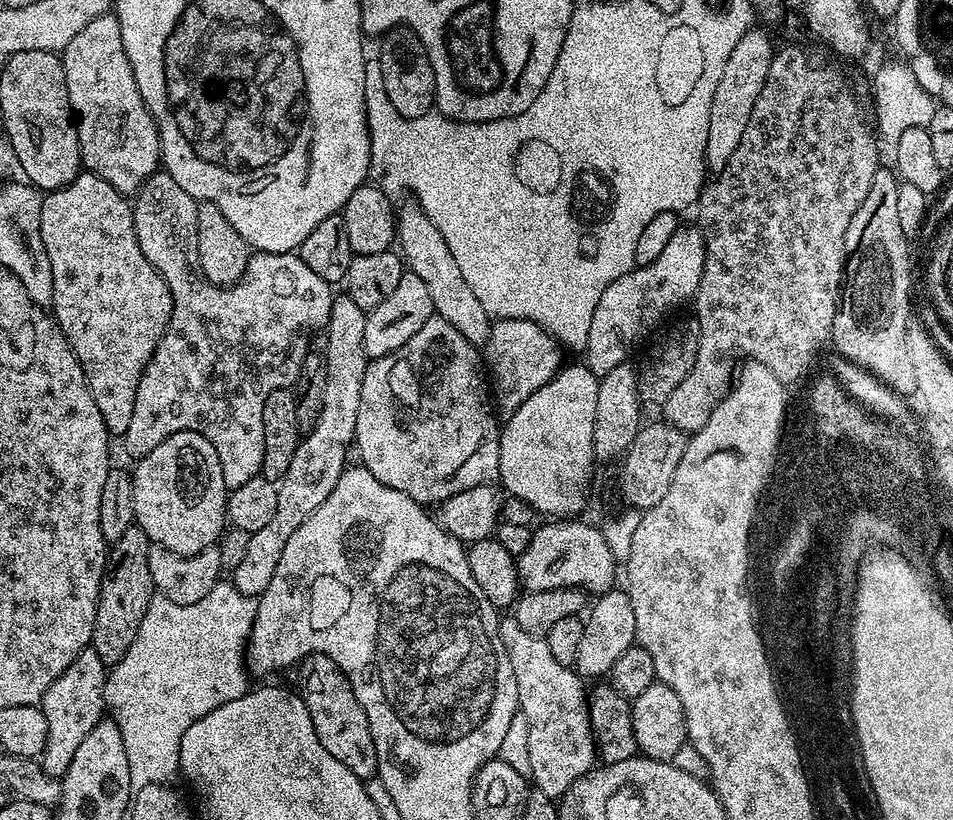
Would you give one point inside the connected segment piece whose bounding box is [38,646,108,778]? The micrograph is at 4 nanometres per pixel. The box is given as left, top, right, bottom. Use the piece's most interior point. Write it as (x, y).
(74, 704)

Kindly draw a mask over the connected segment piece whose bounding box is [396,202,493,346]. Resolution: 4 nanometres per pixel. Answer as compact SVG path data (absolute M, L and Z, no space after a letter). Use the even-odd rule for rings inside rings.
M411 203L399 205L396 221L398 248L407 271L418 274L418 278L426 282L426 287L430 289L430 302L435 315L450 322L450 326L454 326L454 330L458 330L458 334L462 334L466 342L483 346L488 341L493 321L486 314L486 310L482 310L482 302L478 302L478 297L470 291L470 282L462 278L460 264L454 262L452 248L446 246L444 233L438 231L434 222L430 222L430 218L421 210L419 203Z

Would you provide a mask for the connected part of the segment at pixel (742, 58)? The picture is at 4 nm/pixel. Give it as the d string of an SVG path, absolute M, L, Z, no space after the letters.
M753 28L744 34L730 52L730 58L726 60L725 69L722 70L714 98L711 99L710 122L707 124L704 159L705 165L709 169L712 168L711 171L717 172L723 169L730 155L738 148L738 143L742 140L750 120L750 111L753 110L757 96L765 85L770 62L773 61L775 53L775 47L772 48L769 38L759 28Z

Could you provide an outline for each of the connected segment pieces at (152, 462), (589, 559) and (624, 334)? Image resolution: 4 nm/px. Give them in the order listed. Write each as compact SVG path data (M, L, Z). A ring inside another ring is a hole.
M175 432L170 438L166 438L166 442L154 446L154 450L150 450L150 454L139 457L135 461L135 464L136 468L133 467L131 469L131 474L132 485L134 486L134 514L136 515L136 524L148 535L151 543L166 546L166 550L174 550L174 554L193 556L202 550L213 547L219 541L226 528L225 508L228 505L228 495L230 492L229 489L224 487L222 466L220 465L218 454L214 450L214 446L210 446L210 442L206 442L206 438L202 438L202 434L198 434L197 432Z
M556 518L544 525L541 523L533 531L526 550L516 561L524 592L545 592L555 588L578 588L588 594L613 591L618 567L616 555L606 546L603 531L597 525L595 528L582 521L580 518Z
M695 223L687 224L674 230L670 242L662 249L662 254L658 254L658 258L654 258L654 262L641 264L627 272L620 273L618 279L612 280L610 286L606 286L602 290L602 298L598 298L598 306L594 306L594 318L590 318L590 338L586 338L586 346L582 349L582 356L588 369L598 378L610 374L610 370L614 370L614 366L625 363L629 359L628 355L648 335L651 337L665 323L664 316L671 317L673 315L671 312L679 304L684 304L687 300L689 303L695 297L698 282L702 282L702 270L706 262L706 246L704 245L704 235L700 233L699 227Z

